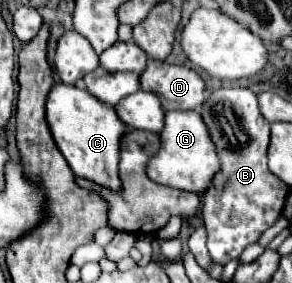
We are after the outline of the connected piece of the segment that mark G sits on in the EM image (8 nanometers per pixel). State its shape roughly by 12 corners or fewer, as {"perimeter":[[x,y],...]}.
{"perimeter":[[167,111],[147,175],[203,193],[217,171],[199,111]]}

